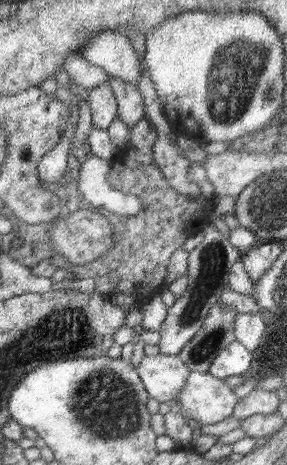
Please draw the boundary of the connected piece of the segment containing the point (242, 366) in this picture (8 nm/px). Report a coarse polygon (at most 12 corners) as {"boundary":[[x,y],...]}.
{"boundary":[[234,340],[209,372],[221,380],[253,373],[252,352]]}

